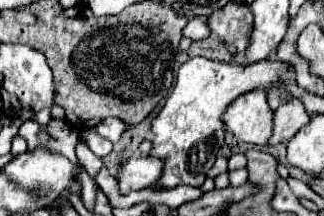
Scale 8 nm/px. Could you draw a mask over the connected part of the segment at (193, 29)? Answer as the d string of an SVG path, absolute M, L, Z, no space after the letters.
M189 20L187 26L183 28L183 38L189 38L191 42L197 42L197 40L203 40L207 38L211 32L207 32L207 26L203 24L203 20Z

